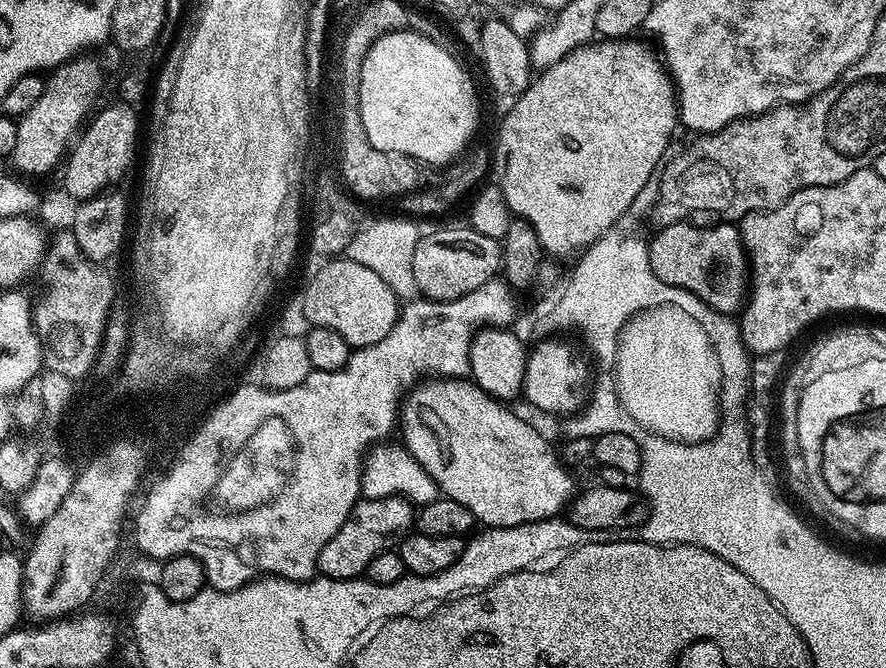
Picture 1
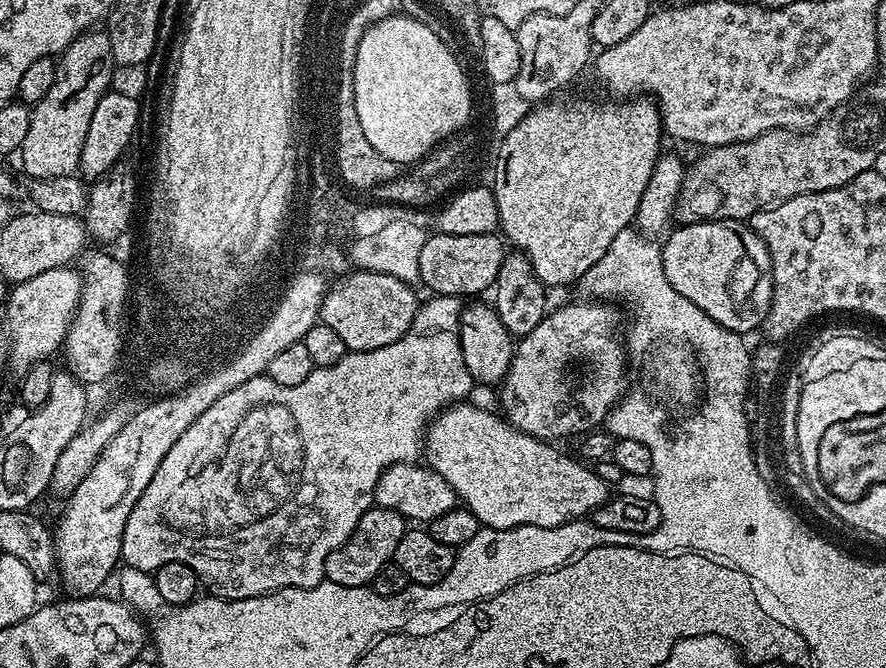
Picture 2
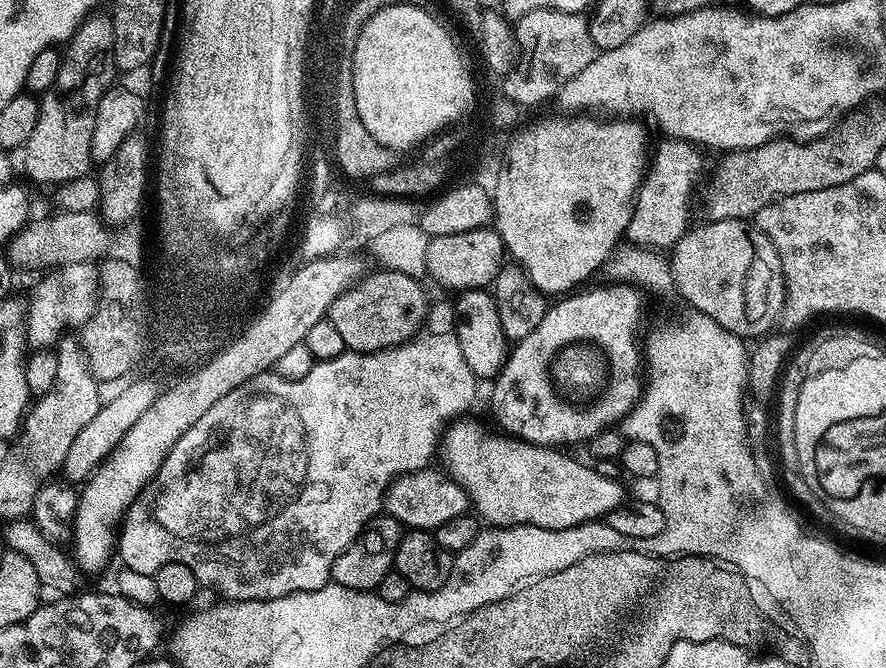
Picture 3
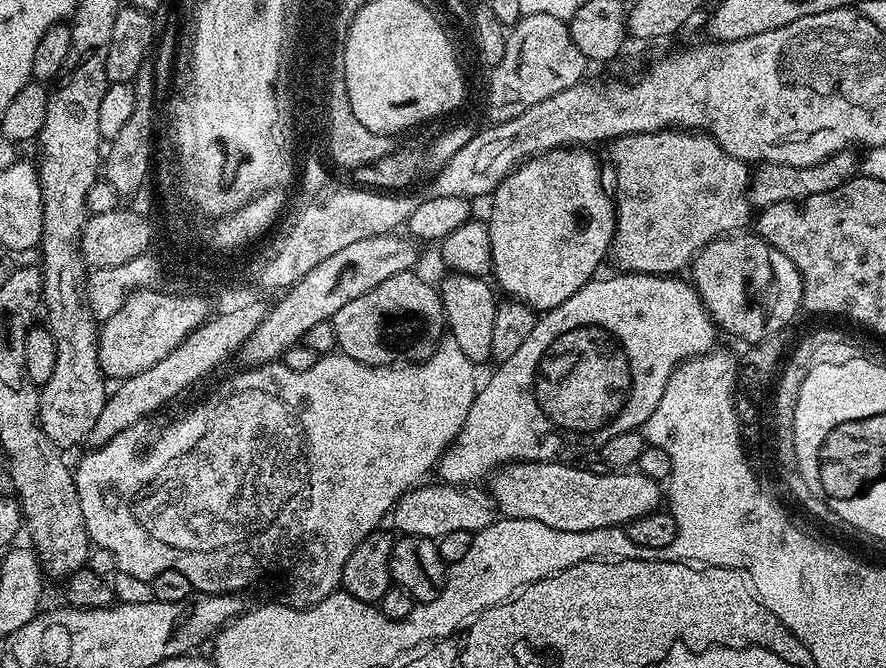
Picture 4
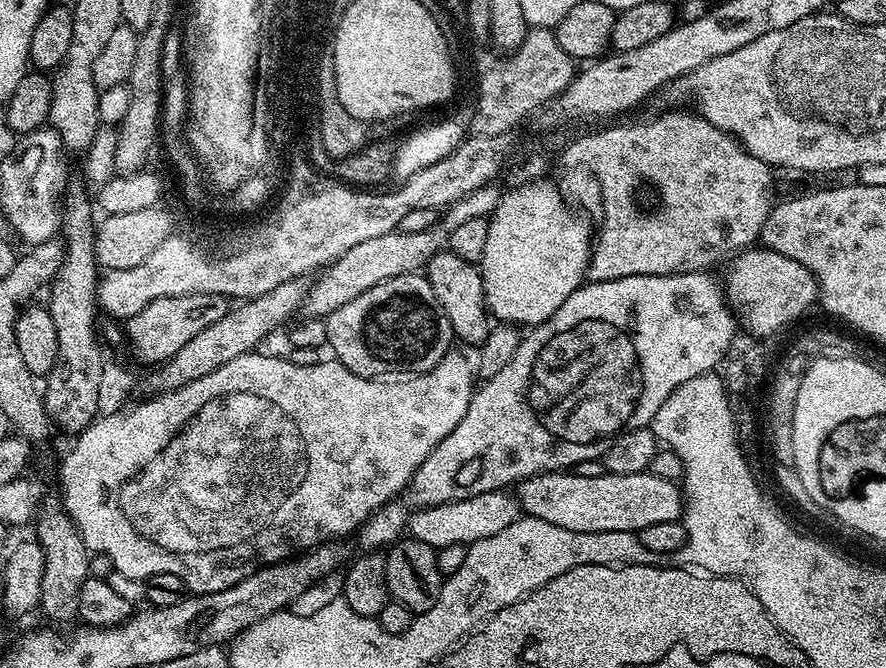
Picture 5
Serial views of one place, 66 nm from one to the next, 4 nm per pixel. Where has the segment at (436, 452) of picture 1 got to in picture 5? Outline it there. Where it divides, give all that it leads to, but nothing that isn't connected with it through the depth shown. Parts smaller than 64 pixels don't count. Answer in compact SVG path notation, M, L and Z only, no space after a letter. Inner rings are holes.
M574 470L540 472L537 474L537 476L530 476L525 480L521 480L519 484L515 485L514 495L520 502L520 510L524 516L533 516L542 522L550 522L550 526L562 526L562 530L574 530L575 532L634 532L638 534L646 526L656 526L662 522L680 520L684 510L685 501L681 489L678 487L677 481L667 480L666 478L658 478L650 471L639 472L638 474L622 474L621 476L606 474L602 478L582 478Z

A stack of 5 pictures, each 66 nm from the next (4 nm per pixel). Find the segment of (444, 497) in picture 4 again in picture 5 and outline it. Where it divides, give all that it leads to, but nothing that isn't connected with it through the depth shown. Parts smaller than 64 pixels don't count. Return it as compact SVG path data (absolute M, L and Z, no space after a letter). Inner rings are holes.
M501 490L474 494L474 498L462 498L438 506L420 508L409 516L406 532L411 539L426 542L437 550L455 544L471 546L482 538L490 538L490 534L498 534L498 530L506 530L506 526L521 519L521 516L519 500L515 495Z

